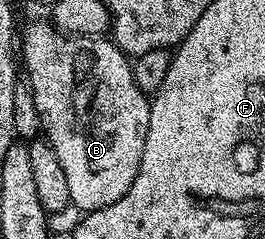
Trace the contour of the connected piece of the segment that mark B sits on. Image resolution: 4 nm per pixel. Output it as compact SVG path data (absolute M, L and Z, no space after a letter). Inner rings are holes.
M49 21L43 23L31 23L27 28L22 28L21 31L21 59L27 62L27 75L25 75L26 82L31 84L31 96L37 105L37 113L43 122L42 134L45 136L47 142L53 145L53 149L57 153L57 161L61 161L61 169L65 169L65 178L69 181L69 193L71 194L72 204L77 208L80 207L80 212L86 213L89 211L96 211L97 209L105 209L109 205L113 205L113 201L121 201L121 197L125 197L125 193L129 193L129 185L133 185L133 177L137 177L137 169L141 165L141 153L145 149L145 133L149 125L149 113L151 112L151 99L135 84L135 78L131 72L132 60L124 55L123 50L119 48L114 41L107 37L100 37L97 35L64 35L61 31L56 31L55 27Z

